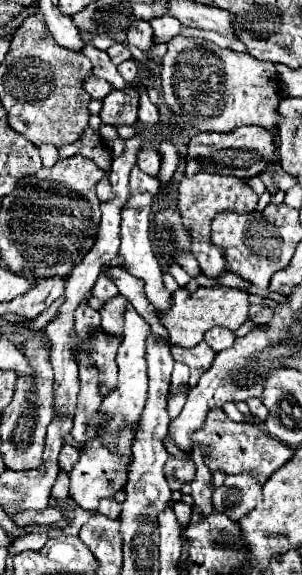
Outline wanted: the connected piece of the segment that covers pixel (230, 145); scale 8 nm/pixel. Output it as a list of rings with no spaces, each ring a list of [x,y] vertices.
[[[245,125],[229,133],[199,133],[189,141],[187,175],[195,175],[197,171],[203,169],[211,173],[249,179],[253,175],[263,173],[263,169],[271,161],[275,161],[275,157],[277,157],[277,143],[273,135],[257,125]]]

